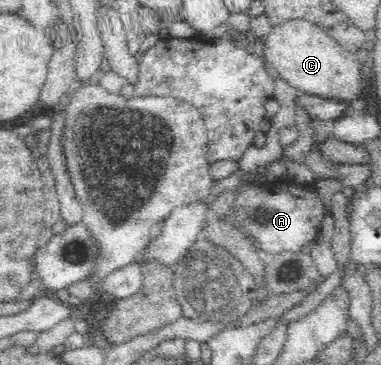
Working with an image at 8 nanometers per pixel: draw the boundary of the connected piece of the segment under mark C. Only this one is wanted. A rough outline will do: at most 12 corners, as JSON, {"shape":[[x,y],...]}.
{"shape":[[304,19],[273,26],[265,61],[297,91],[362,97],[355,54]]}

